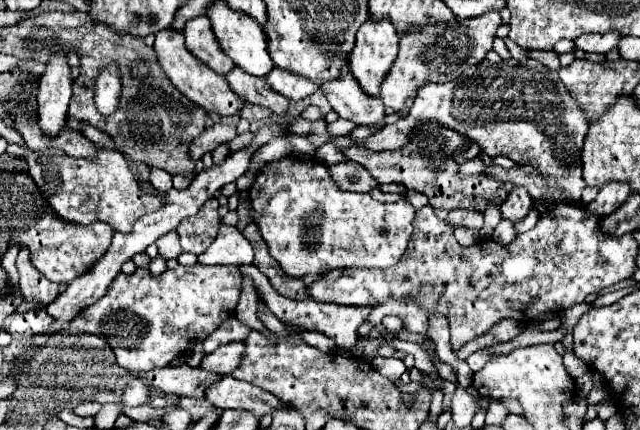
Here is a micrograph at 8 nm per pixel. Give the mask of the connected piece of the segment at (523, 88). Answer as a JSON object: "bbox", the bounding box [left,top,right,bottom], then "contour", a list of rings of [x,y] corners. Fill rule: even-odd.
{"bbox":[363,59,585,205],"contour":[[[483,59],[479,65],[467,69],[471,75],[447,83],[427,83],[407,117],[393,125],[385,125],[377,135],[367,137],[363,143],[371,151],[399,149],[407,143],[409,131],[425,121],[439,121],[441,125],[461,131],[481,145],[483,155],[505,155],[517,163],[533,165],[549,177],[549,185],[559,189],[557,201],[581,205],[581,191],[585,181],[581,177],[581,143],[585,139],[585,113],[571,91],[561,83],[559,71],[543,63],[531,67],[515,59],[489,63]]]}

